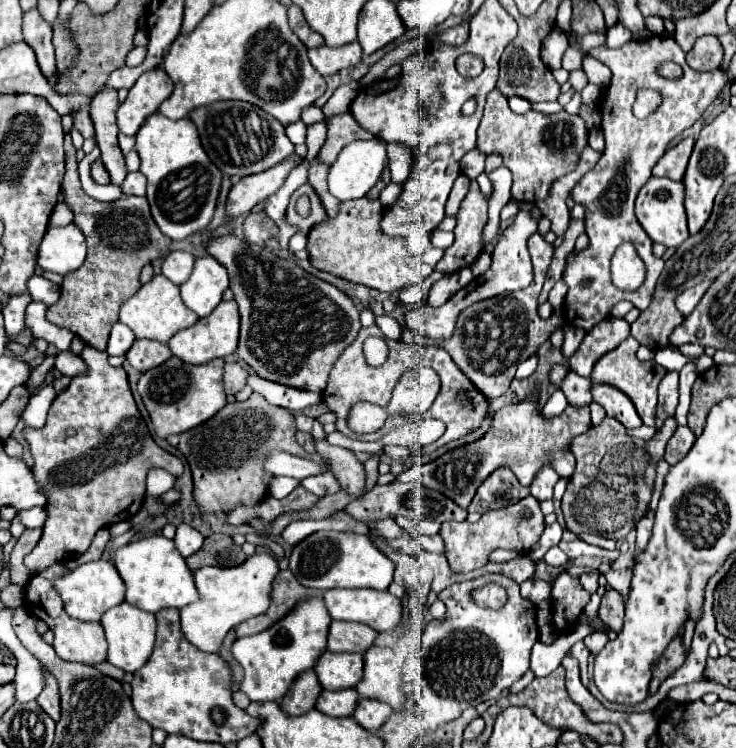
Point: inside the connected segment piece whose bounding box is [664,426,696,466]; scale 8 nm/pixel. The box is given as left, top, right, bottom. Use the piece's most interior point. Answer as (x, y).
(683, 439)

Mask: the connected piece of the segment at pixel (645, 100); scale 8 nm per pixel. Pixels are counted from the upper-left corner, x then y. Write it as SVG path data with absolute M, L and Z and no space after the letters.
M640 90L638 92L638 102L634 104L634 114L636 118L646 118L650 116L662 102L662 94L656 90Z

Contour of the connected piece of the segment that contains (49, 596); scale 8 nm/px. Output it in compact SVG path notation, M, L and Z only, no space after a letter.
M102 528L102 530L94 536L92 546L90 546L78 560L62 560L62 562L50 566L48 570L44 570L44 572L32 576L32 578L28 580L28 584L26 584L26 608L30 608L30 612L32 612L36 618L44 620L44 622L48 624L48 628L54 632L54 636L56 636L56 638L54 638L54 650L56 650L56 654L58 654L60 658L64 658L64 660L70 660L70 662L86 662L86 664L90 664L90 666L96 666L96 664L100 664L100 662L106 662L106 652L108 652L108 650L106 650L106 638L104 638L102 626L96 624L96 622L80 622L80 620L70 618L70 616L66 614L66 610L64 610L64 604L62 604L62 598L60 598L58 590L54 588L54 582L56 582L56 578L62 578L64 574L76 570L76 568L82 566L82 564L88 564L88 562L98 560L98 558L102 556L102 552L104 552L108 540L110 540L110 532L108 532L108 528Z

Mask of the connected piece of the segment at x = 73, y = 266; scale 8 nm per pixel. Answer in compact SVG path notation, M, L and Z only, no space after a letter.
M74 224L64 228L48 228L38 250L38 264L44 270L66 276L78 270L86 258L86 240Z

